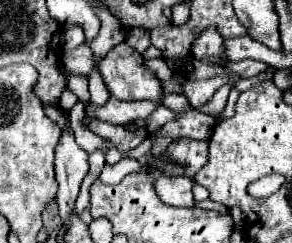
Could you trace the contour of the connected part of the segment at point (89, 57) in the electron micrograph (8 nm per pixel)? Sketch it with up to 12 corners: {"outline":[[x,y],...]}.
{"outline":[[87,42],[65,50],[67,78],[89,74],[97,58]]}

